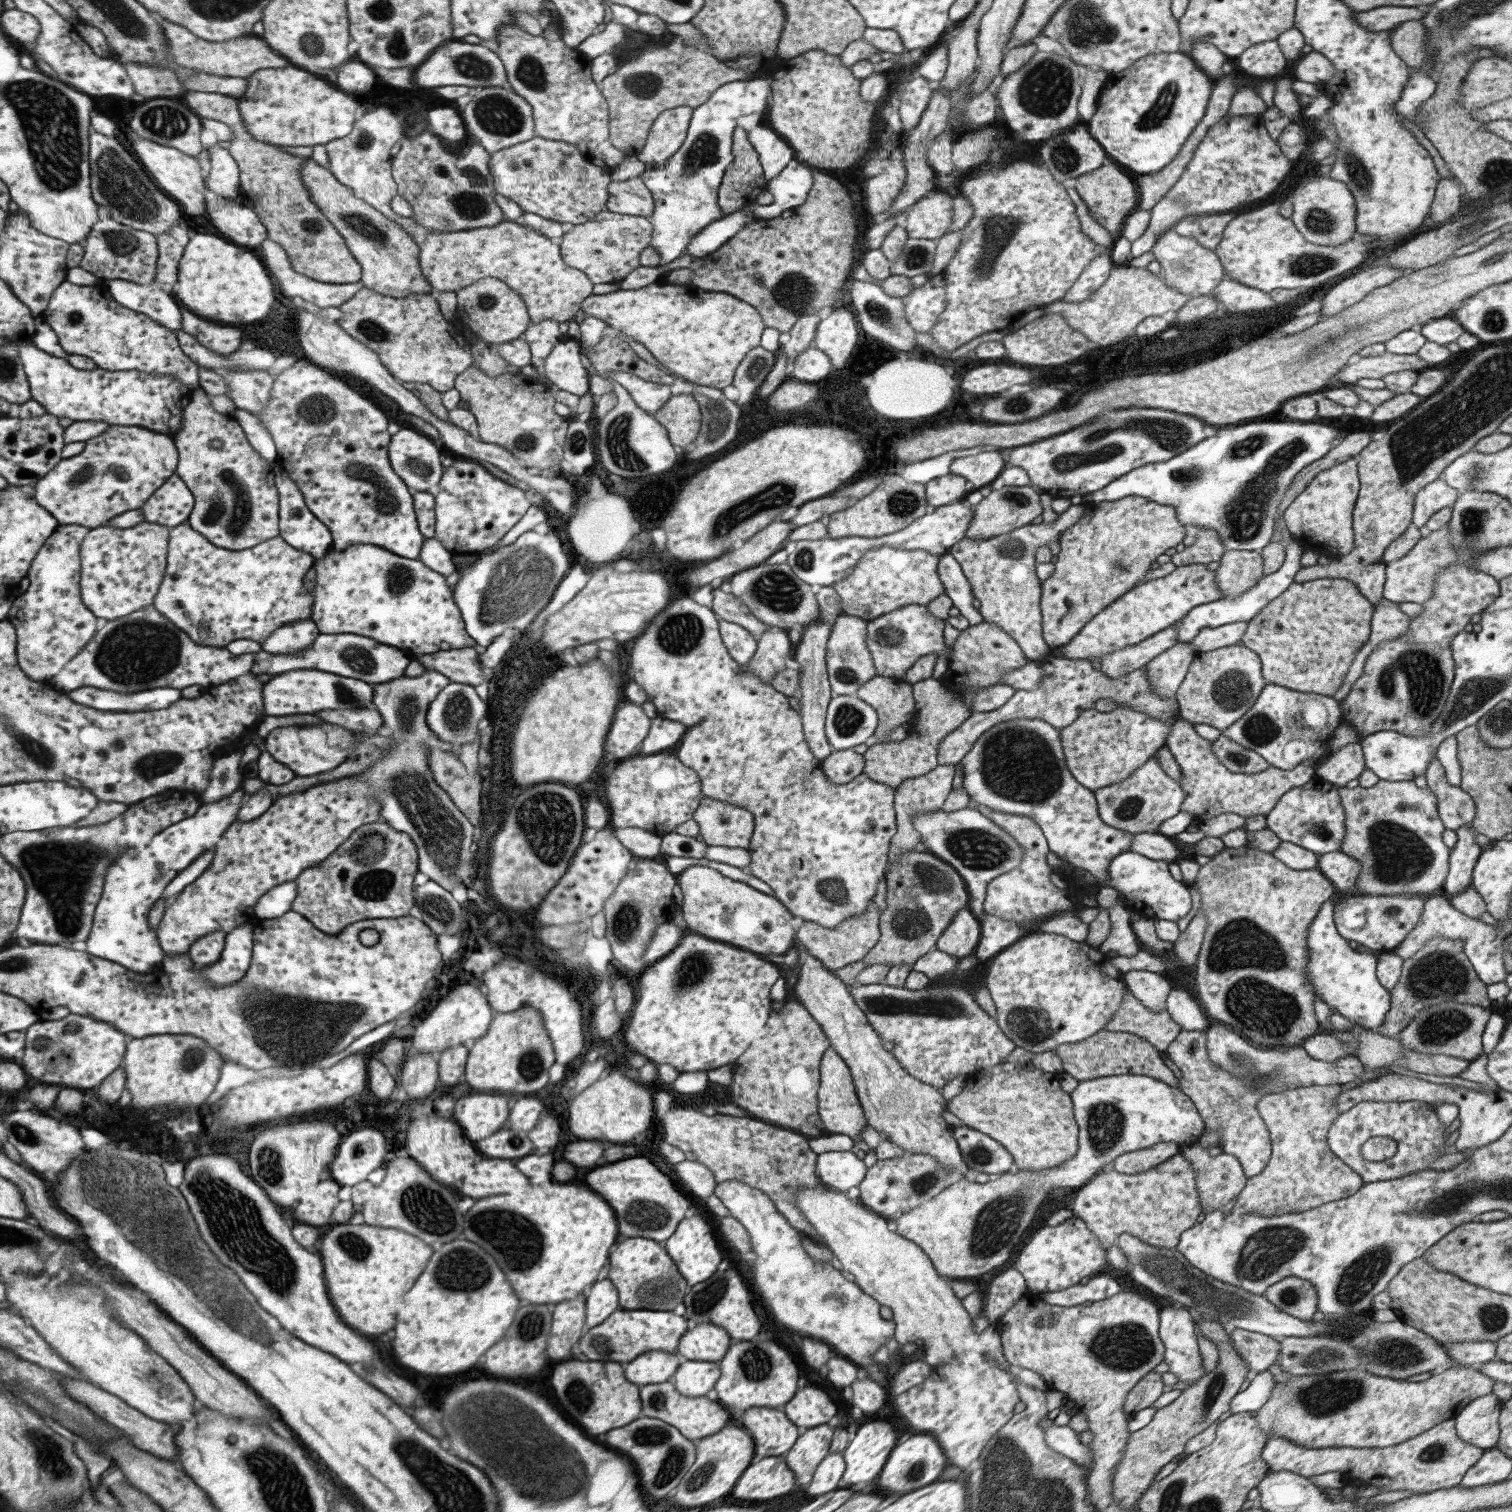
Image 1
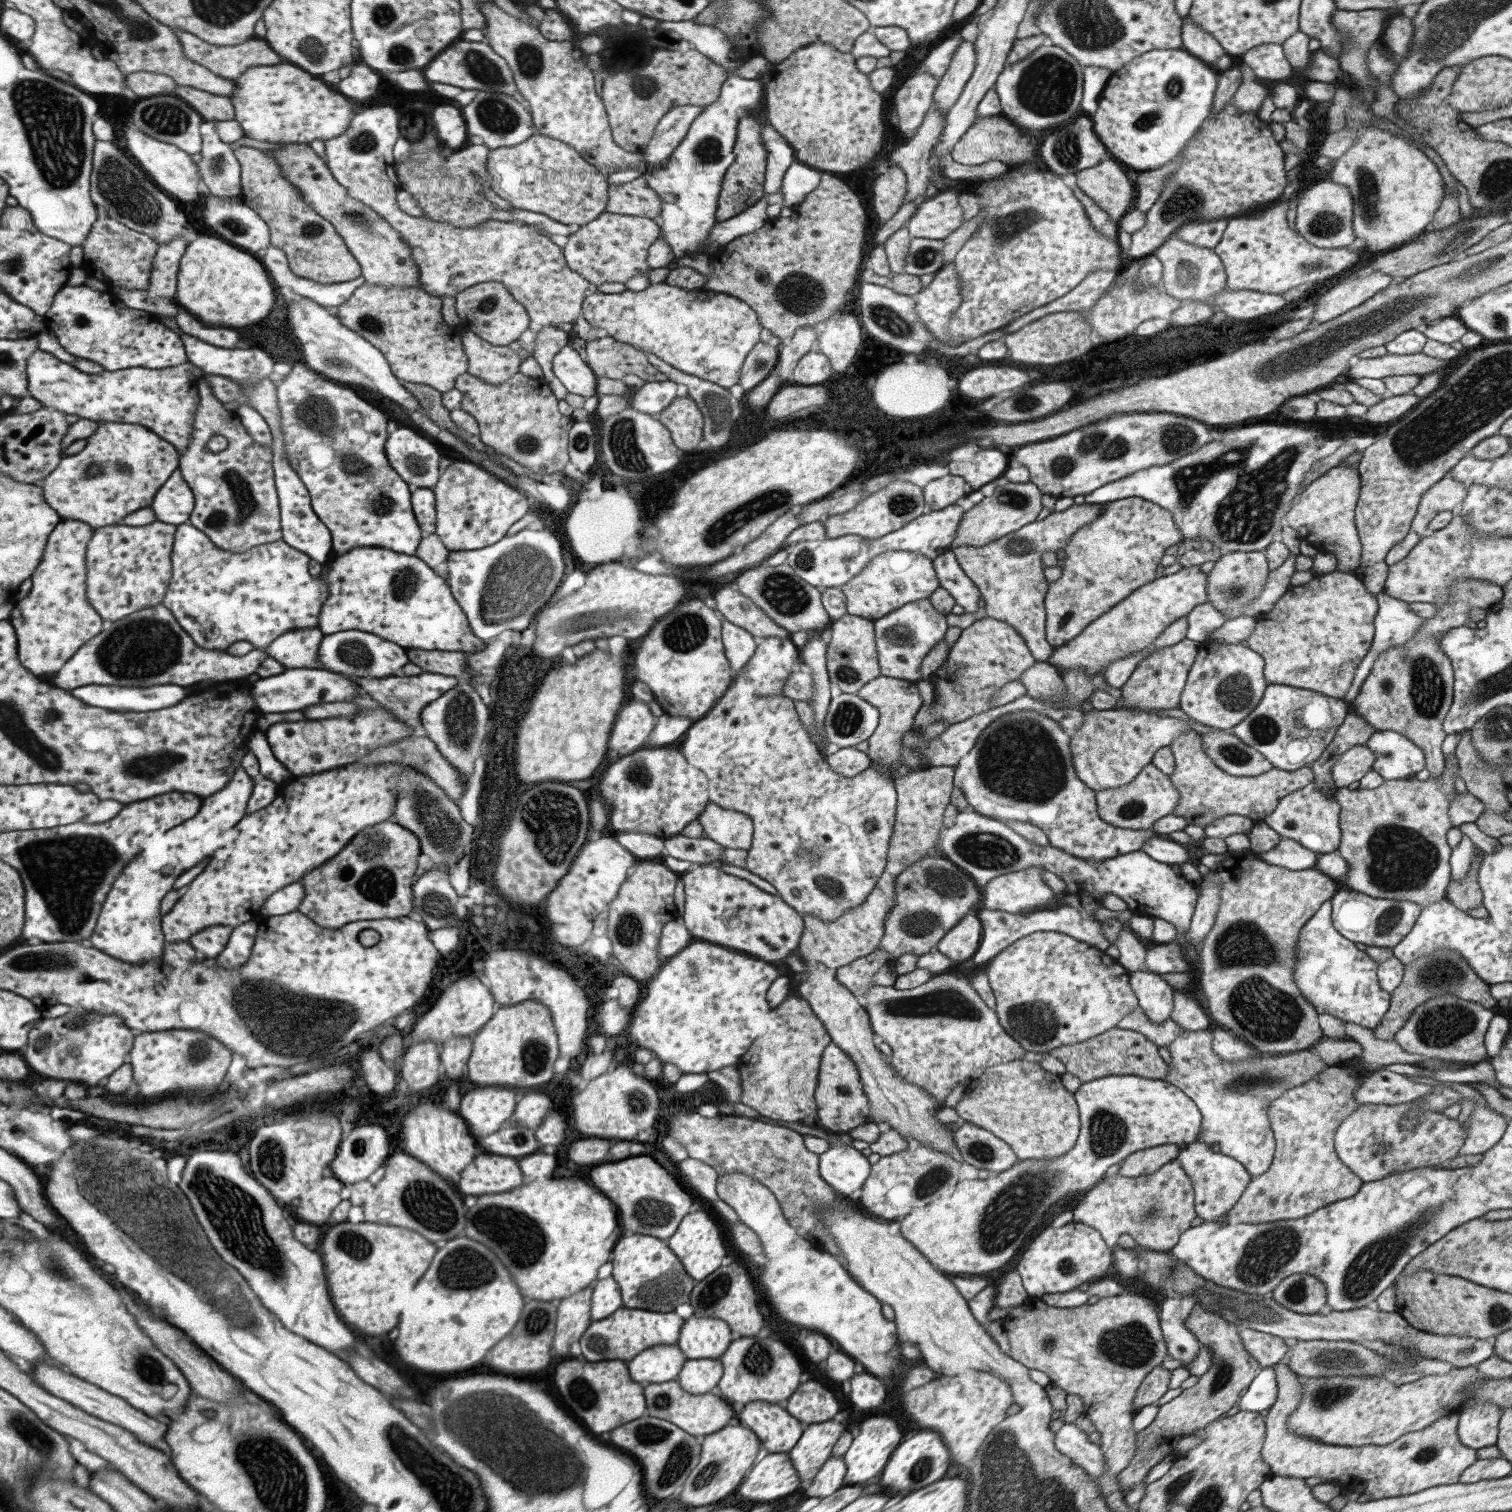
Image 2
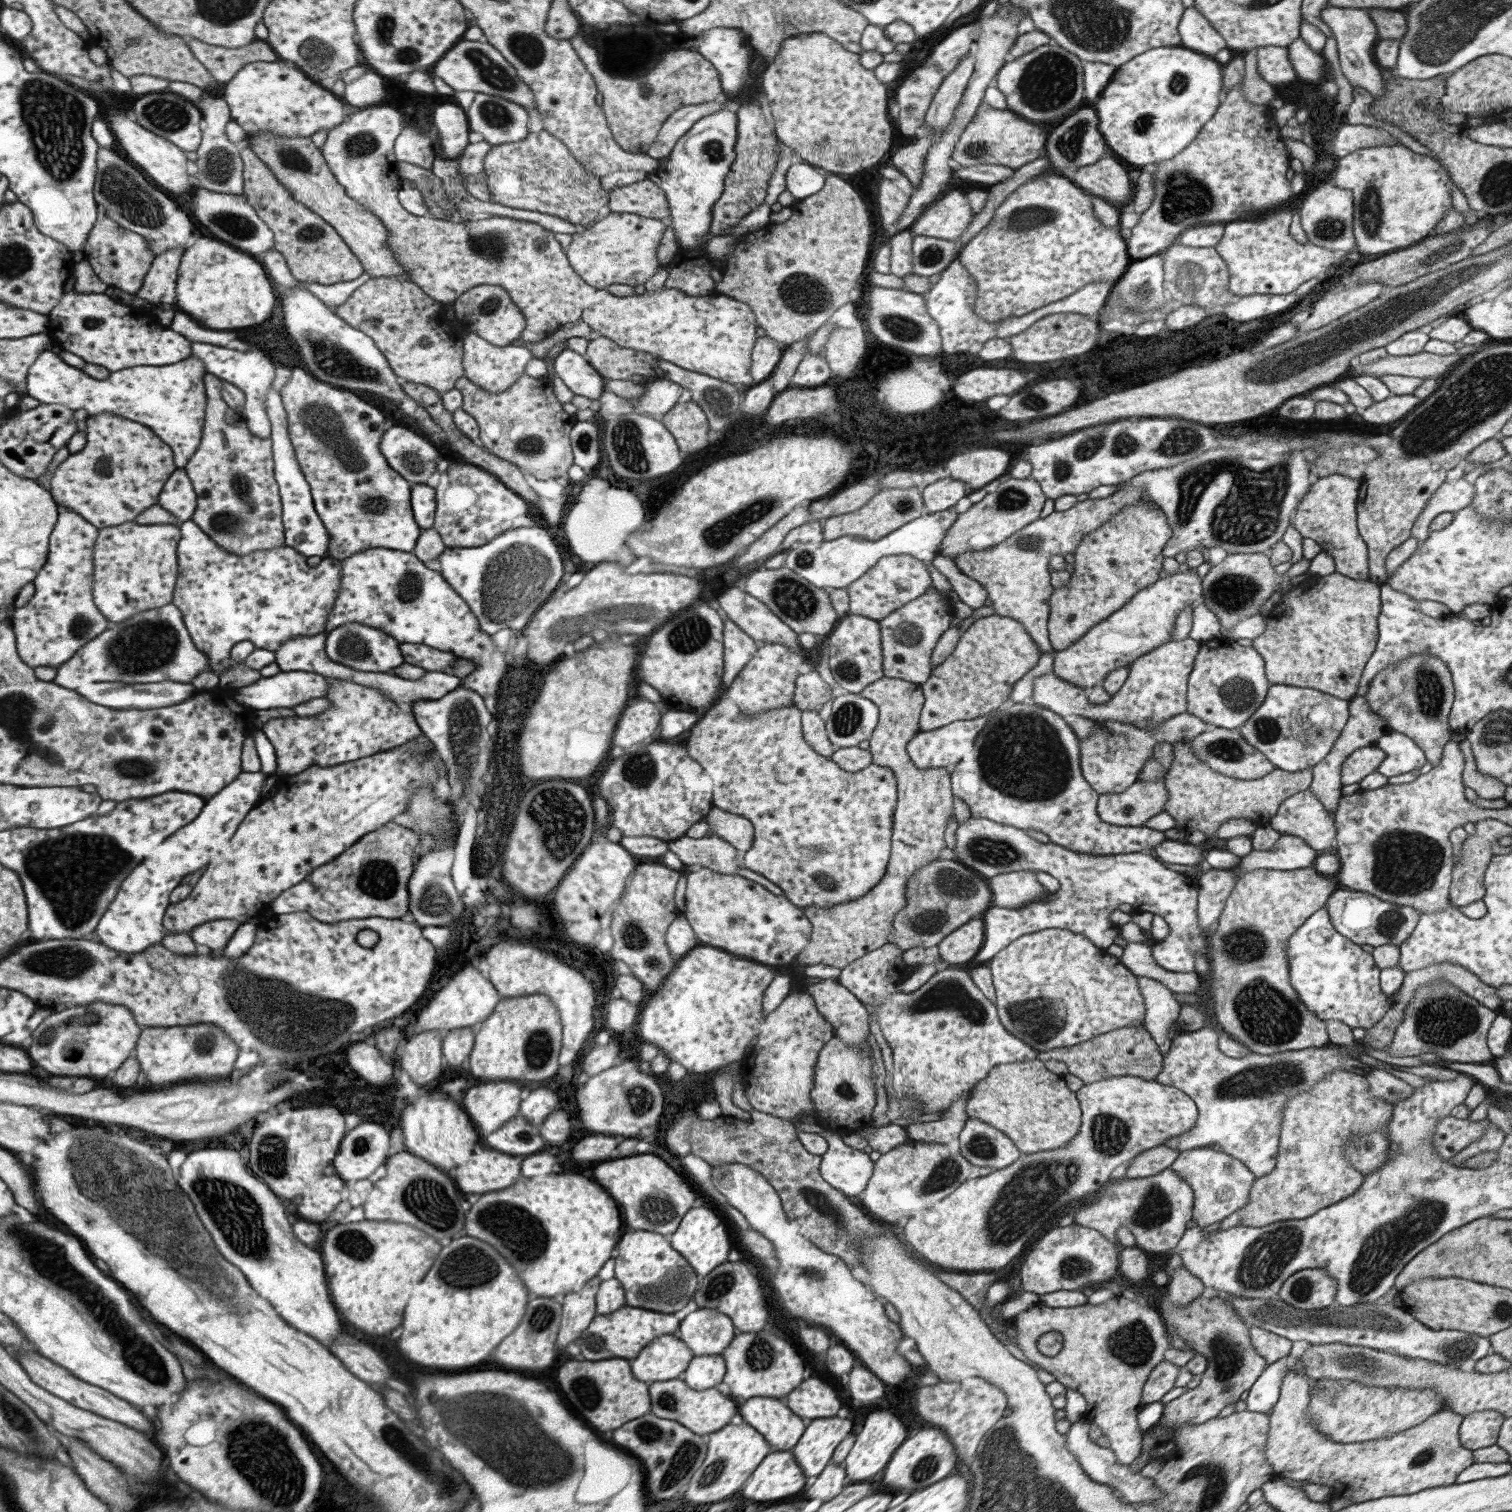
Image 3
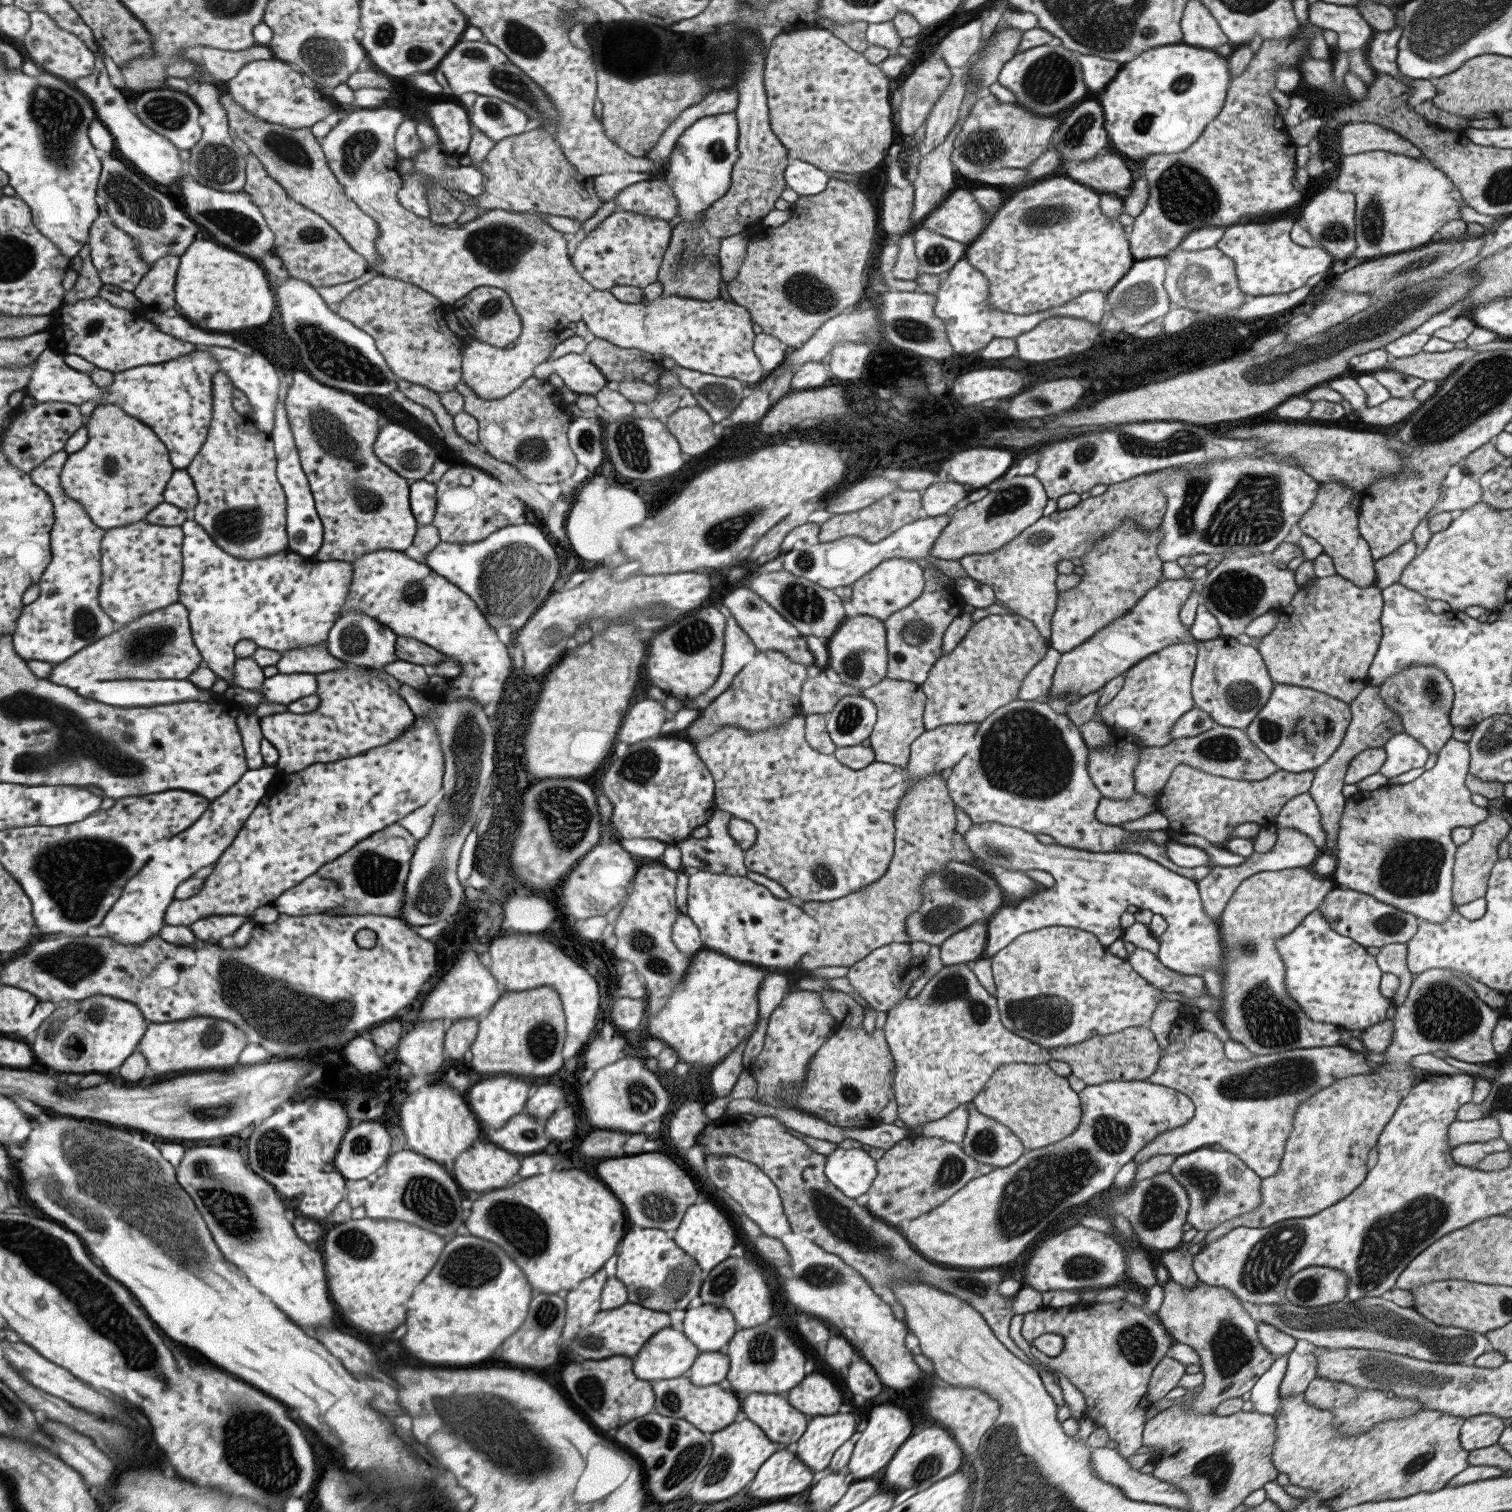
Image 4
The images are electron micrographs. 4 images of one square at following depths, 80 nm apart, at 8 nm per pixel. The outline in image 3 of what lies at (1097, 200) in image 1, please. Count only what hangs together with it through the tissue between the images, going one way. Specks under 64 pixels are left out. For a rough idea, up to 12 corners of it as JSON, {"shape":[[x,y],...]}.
{"shape":[[1107,154],[1074,170],[1074,184],[1117,210],[1132,195],[1123,164]]}

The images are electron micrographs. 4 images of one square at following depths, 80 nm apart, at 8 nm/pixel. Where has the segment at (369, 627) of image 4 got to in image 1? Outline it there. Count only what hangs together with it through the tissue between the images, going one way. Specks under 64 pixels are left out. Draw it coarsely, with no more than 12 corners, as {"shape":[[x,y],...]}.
{"shape":[[353,633],[321,634],[296,654],[256,653],[254,674],[319,669],[371,684],[412,659]]}

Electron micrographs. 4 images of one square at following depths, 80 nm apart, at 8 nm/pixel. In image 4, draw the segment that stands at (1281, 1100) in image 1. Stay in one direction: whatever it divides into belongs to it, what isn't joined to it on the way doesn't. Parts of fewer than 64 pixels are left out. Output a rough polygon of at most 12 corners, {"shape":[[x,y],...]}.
{"shape":[[1449,969],[1413,976],[1383,1062],[1295,1109],[1261,1204],[1206,1231],[1313,1216],[1365,1178],[1413,1056],[1497,1058]]}

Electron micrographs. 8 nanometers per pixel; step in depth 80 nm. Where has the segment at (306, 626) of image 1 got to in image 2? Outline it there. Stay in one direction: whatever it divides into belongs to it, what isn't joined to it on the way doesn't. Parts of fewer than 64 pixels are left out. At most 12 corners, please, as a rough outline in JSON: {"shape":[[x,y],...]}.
{"shape":[[319,627],[298,628],[267,648],[286,669],[323,669]]}

